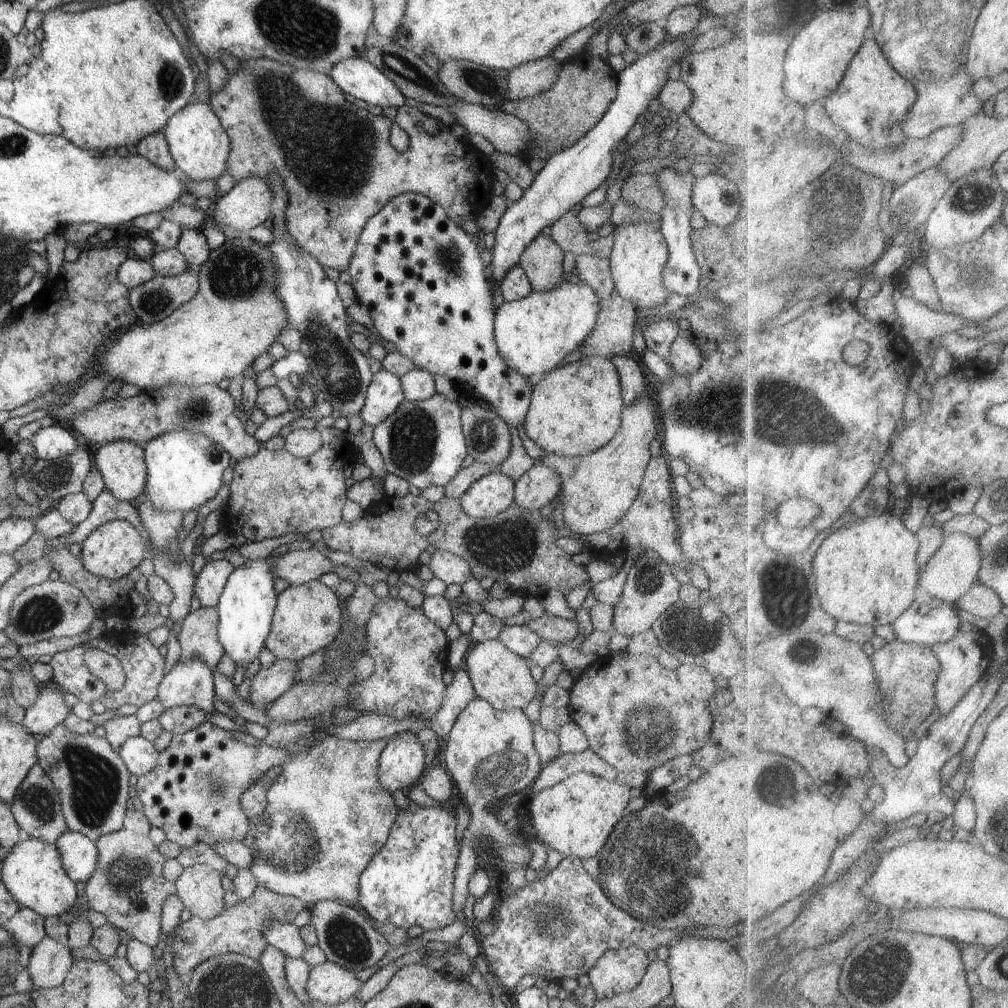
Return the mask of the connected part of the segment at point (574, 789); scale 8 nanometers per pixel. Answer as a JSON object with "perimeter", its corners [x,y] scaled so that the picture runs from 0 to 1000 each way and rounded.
{"perimeter":[[[572,766],[531,788],[520,812],[530,831],[541,840],[563,850],[585,851],[594,847],[611,816],[618,812],[619,802],[625,796],[625,783],[613,775],[603,776],[585,767]]]}

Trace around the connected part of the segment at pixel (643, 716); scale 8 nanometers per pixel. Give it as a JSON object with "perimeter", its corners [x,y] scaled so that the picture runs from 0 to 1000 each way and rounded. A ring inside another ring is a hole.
{"perimeter":[[[619,646],[593,652],[577,665],[563,686],[567,716],[577,723],[584,741],[615,767],[632,765],[645,768],[666,752],[688,748],[703,735],[707,719],[705,704],[675,679],[672,666],[657,662],[652,652]]]}

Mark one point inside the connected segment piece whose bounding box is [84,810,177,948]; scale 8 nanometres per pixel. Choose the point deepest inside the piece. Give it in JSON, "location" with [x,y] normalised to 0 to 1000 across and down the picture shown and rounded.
{"location":[127,880]}

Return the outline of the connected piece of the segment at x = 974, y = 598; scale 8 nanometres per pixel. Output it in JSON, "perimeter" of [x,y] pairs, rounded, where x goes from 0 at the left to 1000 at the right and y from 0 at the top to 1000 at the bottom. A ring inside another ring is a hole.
{"perimeter":[[[974,577],[968,578],[958,591],[952,595],[954,601],[961,605],[966,611],[976,612],[979,614],[986,613],[994,609],[998,601],[995,592],[988,587],[986,582],[981,582]]]}

